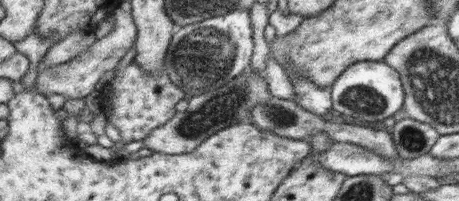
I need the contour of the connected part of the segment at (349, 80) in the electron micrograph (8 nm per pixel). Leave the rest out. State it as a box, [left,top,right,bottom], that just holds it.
[331,60,405,122]

